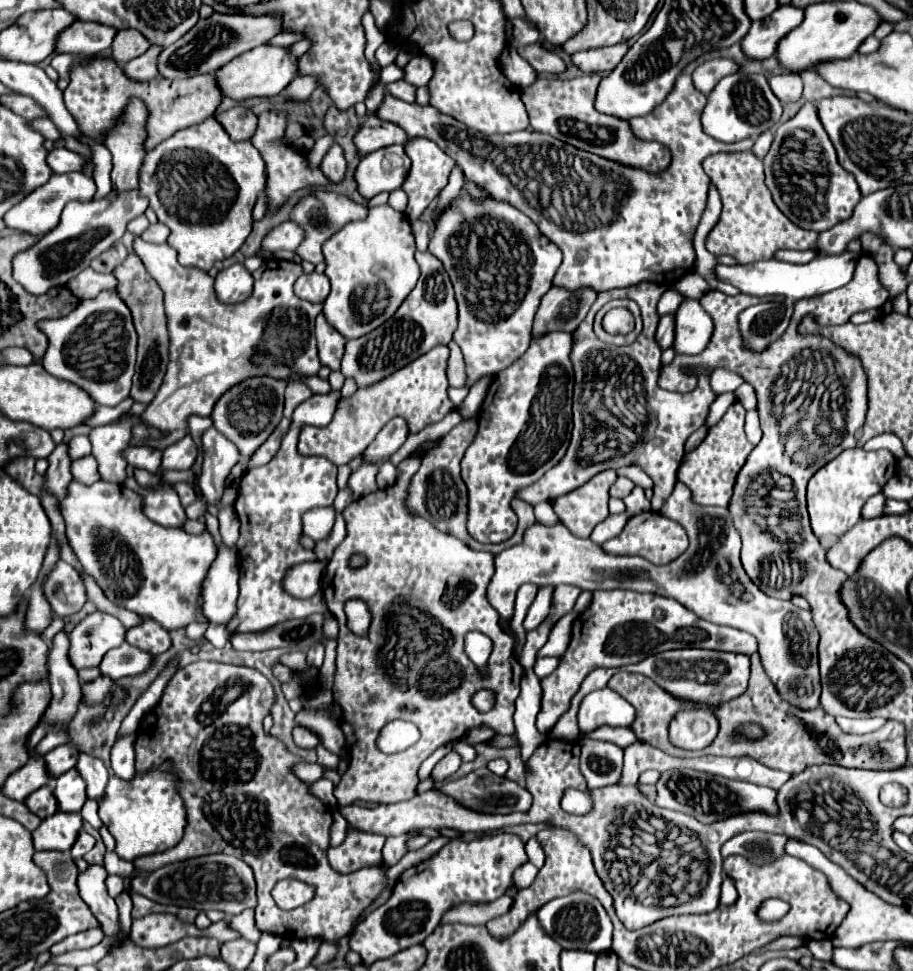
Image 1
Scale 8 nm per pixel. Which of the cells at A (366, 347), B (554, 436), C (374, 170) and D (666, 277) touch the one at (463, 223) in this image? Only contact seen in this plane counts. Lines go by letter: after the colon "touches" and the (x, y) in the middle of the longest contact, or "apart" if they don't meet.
A: touches (452, 288)
B: touches (516, 359)
C: apart
D: touches (537, 227)

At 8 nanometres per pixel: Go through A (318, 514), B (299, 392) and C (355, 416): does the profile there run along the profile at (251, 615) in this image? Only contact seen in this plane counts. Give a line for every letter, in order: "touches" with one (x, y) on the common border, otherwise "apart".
A: touches (311, 509)
B: touches (301, 404)
C: touches (317, 426)

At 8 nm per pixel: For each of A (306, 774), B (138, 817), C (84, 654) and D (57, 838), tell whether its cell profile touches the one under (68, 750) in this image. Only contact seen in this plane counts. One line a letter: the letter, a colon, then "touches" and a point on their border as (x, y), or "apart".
A: apart
B: apart
C: apart
D: apart

